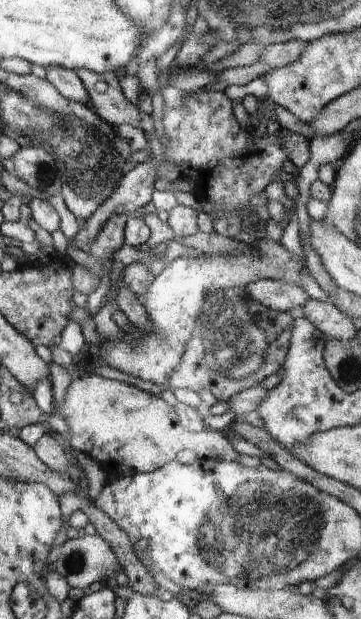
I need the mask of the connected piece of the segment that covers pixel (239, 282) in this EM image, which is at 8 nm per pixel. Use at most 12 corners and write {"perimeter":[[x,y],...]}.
{"perimeter":[[242,254],[174,259],[139,298],[150,330],[99,358],[170,389],[208,298],[260,279],[302,288],[304,255]]}

